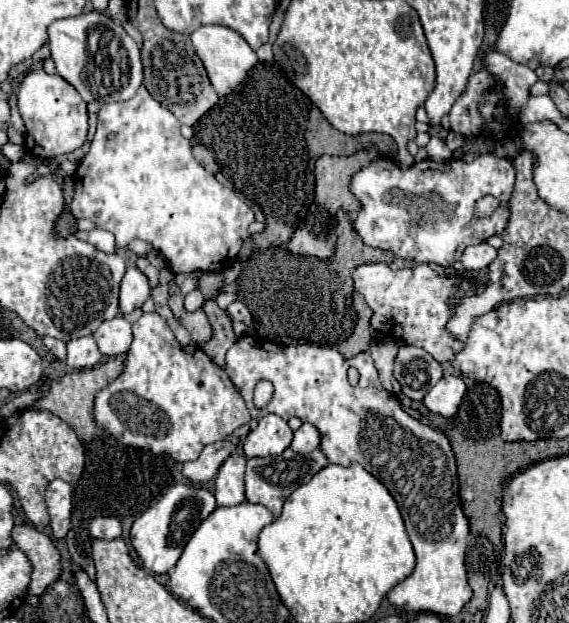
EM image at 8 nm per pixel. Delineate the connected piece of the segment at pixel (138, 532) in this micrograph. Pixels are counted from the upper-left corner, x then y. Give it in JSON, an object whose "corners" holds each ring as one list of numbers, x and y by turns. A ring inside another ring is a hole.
{"corners":[[174,485,170,487,156,505,146,509,132,525,130,541,142,559,144,567,152,573,168,573,182,555,192,533,200,527,200,523,216,509,216,497,212,491,198,485]]}

